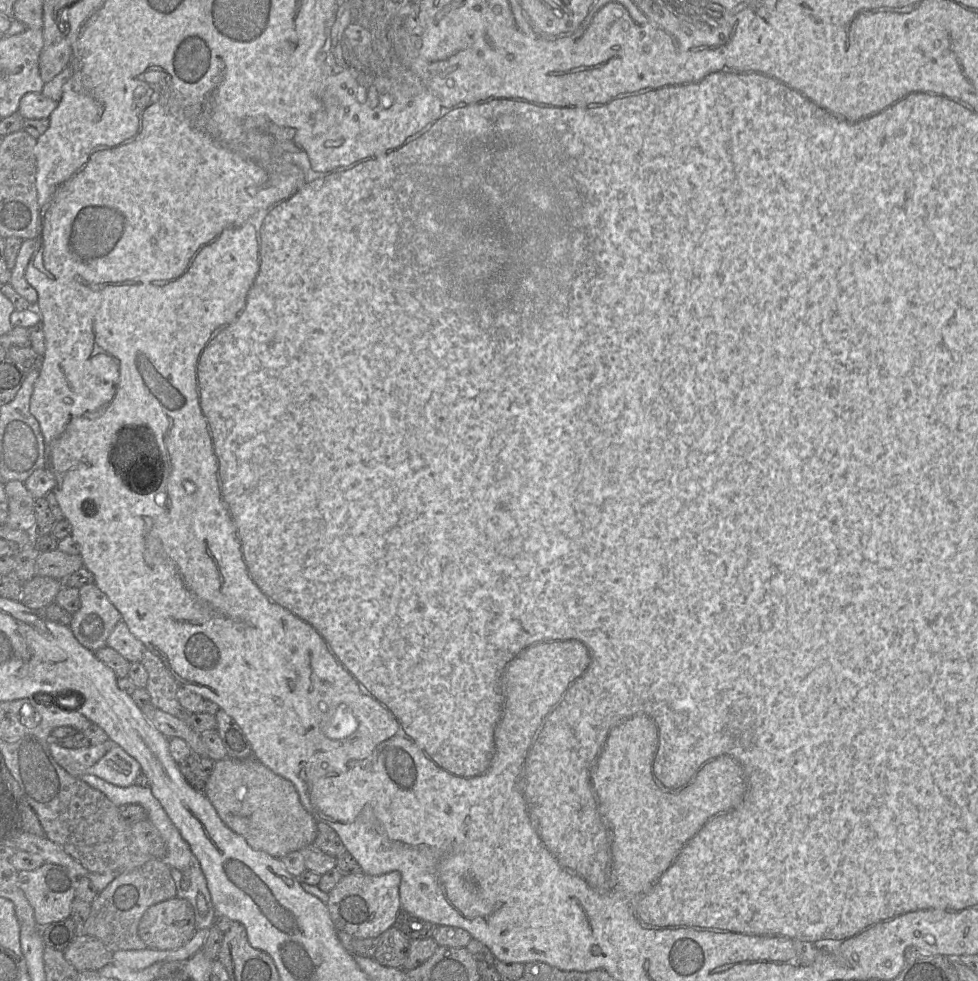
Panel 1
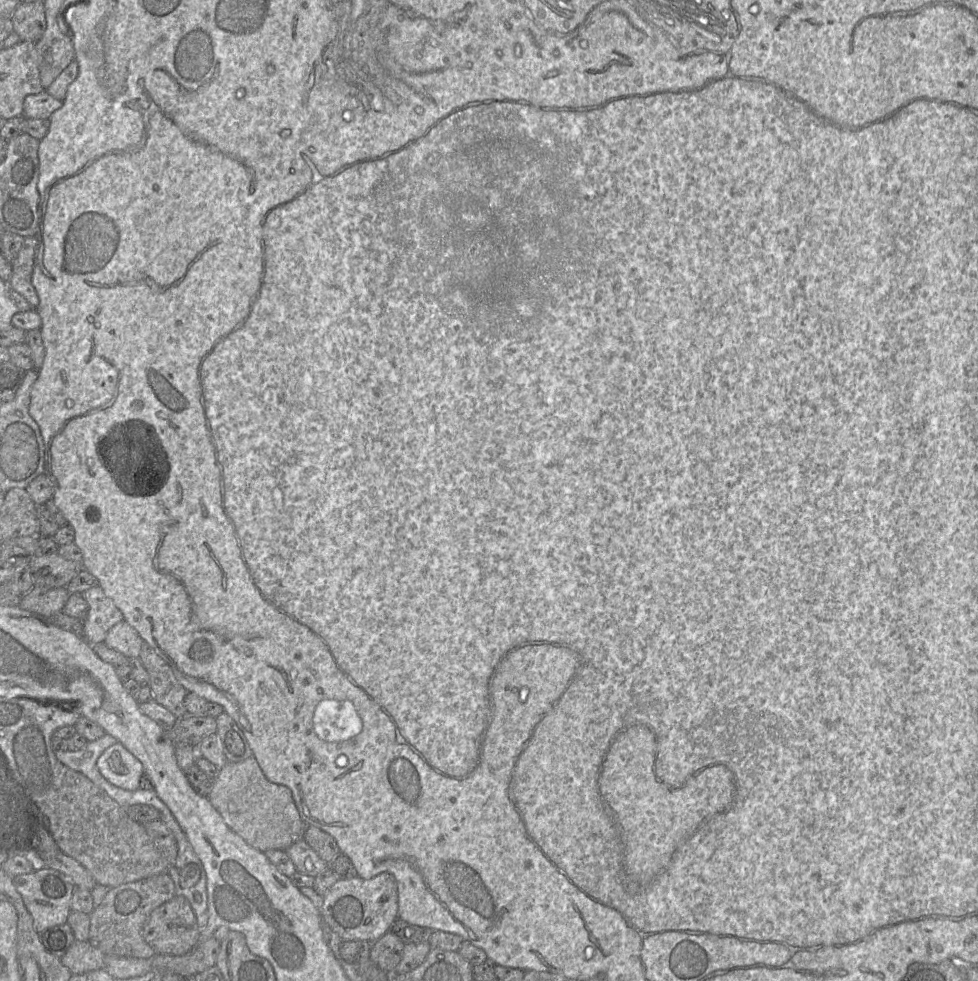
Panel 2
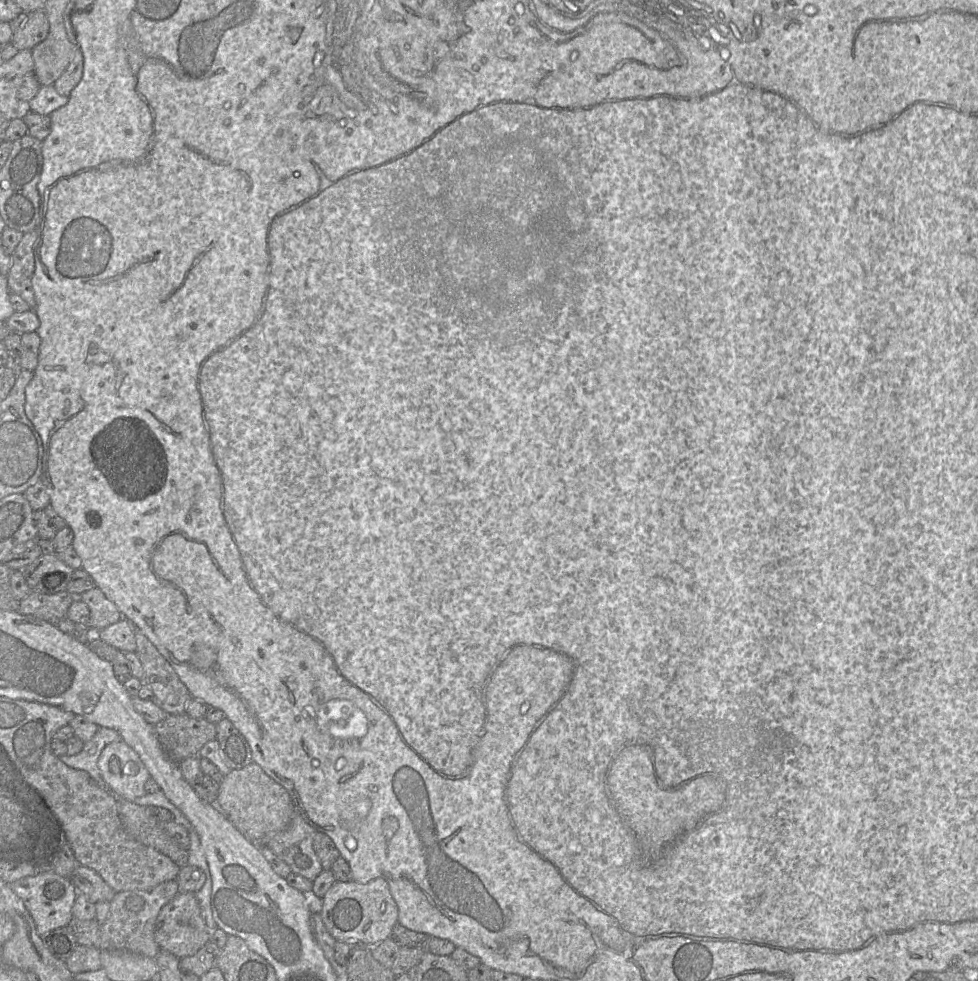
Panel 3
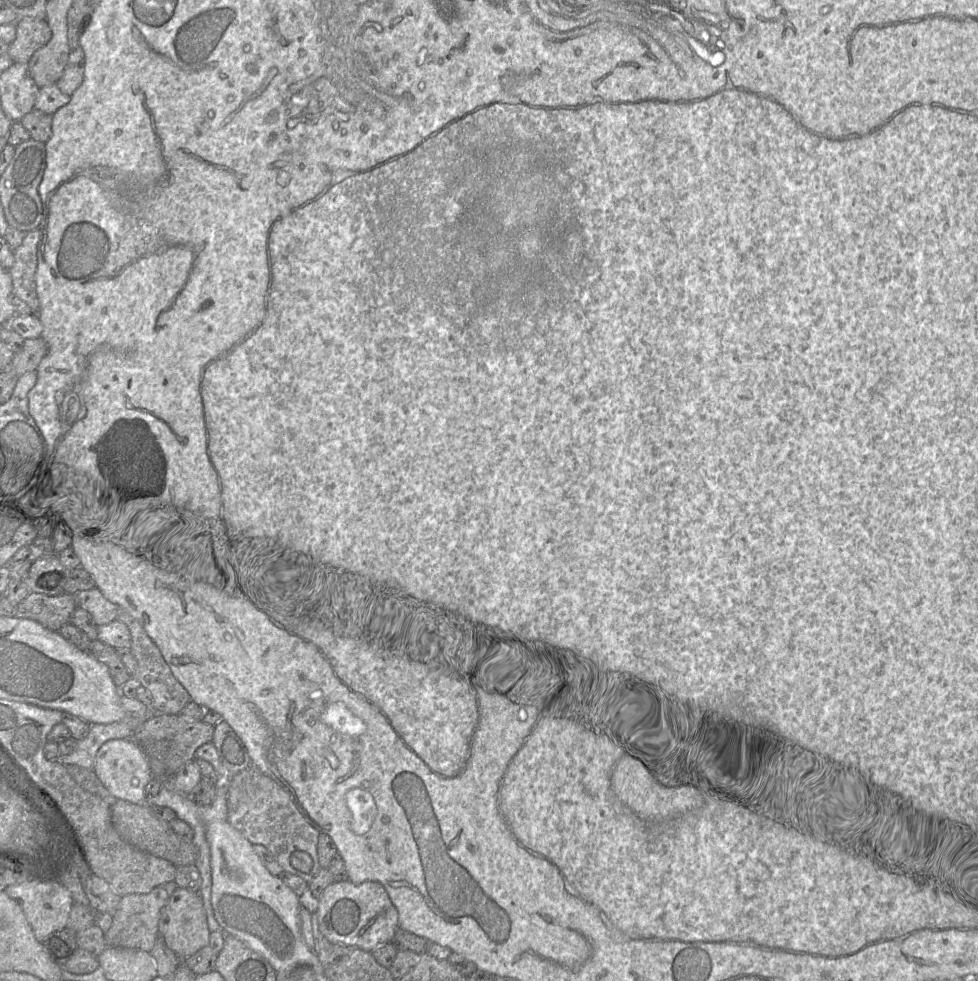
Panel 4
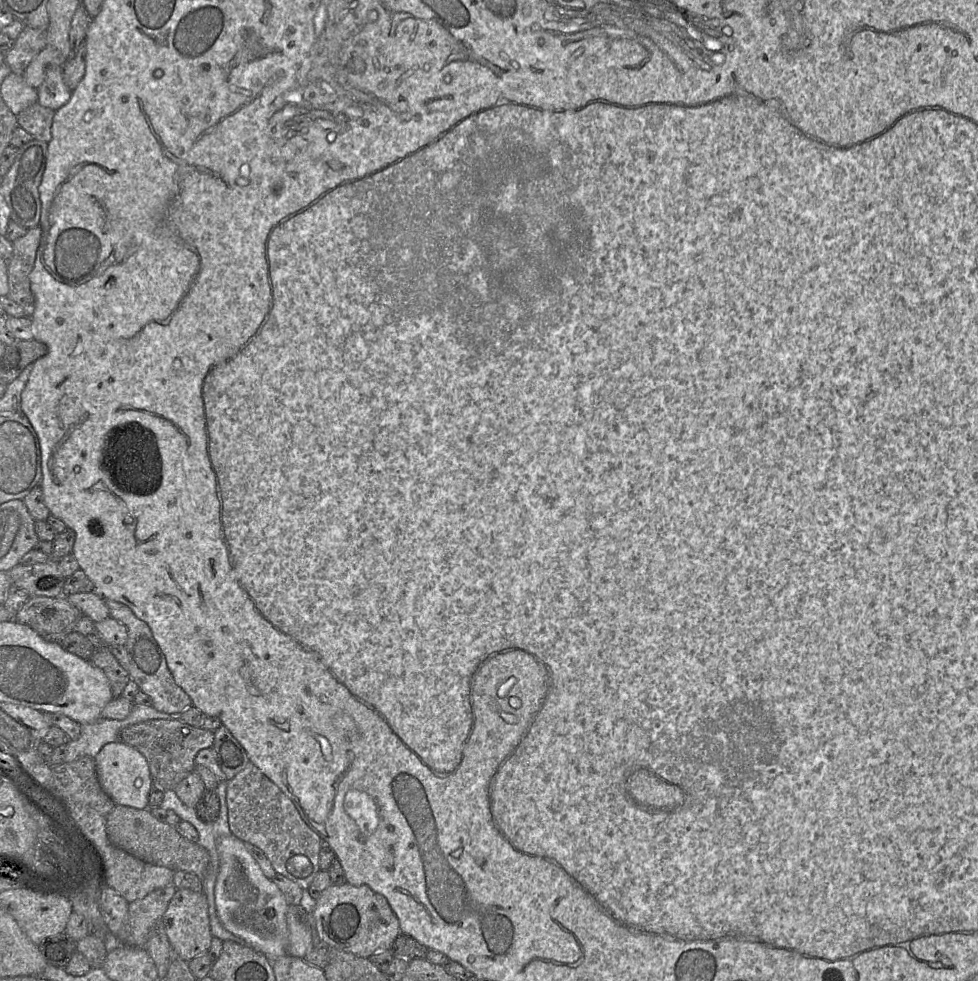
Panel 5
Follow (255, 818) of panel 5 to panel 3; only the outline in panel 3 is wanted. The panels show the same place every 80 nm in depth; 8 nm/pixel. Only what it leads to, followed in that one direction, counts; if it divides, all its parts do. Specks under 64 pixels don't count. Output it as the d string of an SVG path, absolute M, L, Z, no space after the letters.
M295 812L288 827L274 834L265 846L287 863L294 874L313 882L323 870L313 848L316 832L318 831Z

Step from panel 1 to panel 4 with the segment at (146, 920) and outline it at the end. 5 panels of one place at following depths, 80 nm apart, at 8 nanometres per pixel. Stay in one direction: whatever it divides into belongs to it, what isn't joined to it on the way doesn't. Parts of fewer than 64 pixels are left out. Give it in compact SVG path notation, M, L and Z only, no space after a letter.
M177 887L167 904L161 909L158 931L166 945L181 959L185 959L209 945L211 932L208 928L203 900L199 893Z

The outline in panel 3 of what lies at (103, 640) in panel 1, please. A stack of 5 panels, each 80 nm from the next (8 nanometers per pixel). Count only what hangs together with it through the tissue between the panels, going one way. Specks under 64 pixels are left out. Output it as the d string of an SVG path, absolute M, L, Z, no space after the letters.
M98 587L84 592L78 598L89 608L90 630L93 633L117 623L123 617L116 605Z

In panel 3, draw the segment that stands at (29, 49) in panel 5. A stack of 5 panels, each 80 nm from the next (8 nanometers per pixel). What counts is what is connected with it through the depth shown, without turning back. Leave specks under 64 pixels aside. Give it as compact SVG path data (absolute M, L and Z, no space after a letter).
M45 10L22 11L10 22L12 29L11 44L18 50L32 50L46 39L49 33L49 21Z

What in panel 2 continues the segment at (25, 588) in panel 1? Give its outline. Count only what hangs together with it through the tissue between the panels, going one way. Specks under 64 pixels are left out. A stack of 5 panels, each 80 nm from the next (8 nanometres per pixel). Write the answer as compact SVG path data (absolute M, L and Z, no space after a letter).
M34 586L22 596L19 607L49 618L62 611L69 595L66 587L48 589Z

